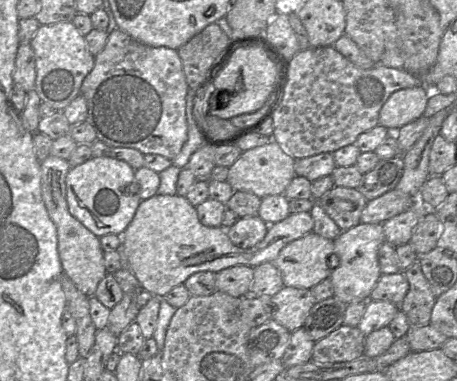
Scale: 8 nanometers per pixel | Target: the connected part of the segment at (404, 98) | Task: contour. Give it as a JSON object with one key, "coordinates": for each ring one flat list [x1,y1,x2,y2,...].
{"coordinates":[[426,85,395,91,380,109,378,124,399,129,422,116,427,100]]}

